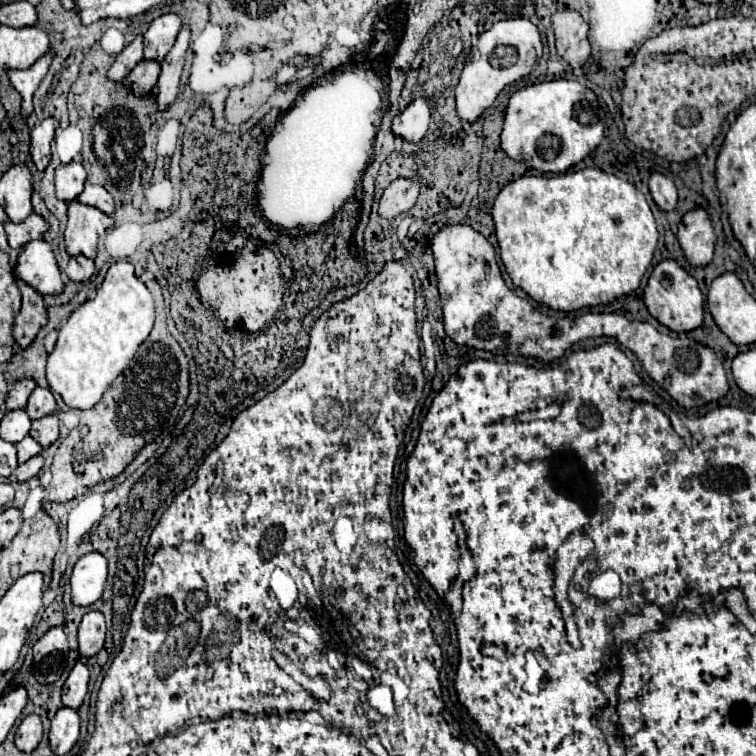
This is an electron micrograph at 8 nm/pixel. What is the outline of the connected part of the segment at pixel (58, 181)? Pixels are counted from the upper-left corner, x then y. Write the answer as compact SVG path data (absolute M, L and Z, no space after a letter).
M69 162L69 164L61 164L55 170L55 194L59 200L71 202L75 200L85 184L87 172L81 164L77 162Z

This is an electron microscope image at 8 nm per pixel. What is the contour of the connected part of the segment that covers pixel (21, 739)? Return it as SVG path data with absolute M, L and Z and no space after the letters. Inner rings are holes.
M29 714L23 718L23 722L17 728L15 734L15 746L23 752L33 752L37 748L37 744L41 742L41 734L43 734L43 726L37 714Z

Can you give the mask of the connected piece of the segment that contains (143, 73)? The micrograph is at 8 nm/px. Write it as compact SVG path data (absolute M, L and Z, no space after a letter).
M143 60L139 62L123 80L123 84L135 94L135 96L147 96L159 78L159 62L155 60Z

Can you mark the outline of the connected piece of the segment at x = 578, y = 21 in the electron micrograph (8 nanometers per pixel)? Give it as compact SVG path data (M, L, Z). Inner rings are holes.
M555 12L551 18L555 30L557 52L573 68L585 64L585 44L589 44L589 24L579 12Z

